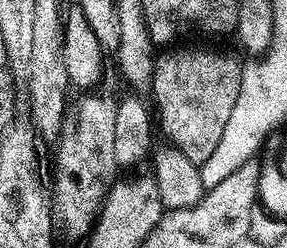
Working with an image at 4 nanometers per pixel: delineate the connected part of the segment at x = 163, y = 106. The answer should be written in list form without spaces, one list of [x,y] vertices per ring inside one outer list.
[[[197,46],[166,49],[156,55],[153,64],[151,97],[157,101],[159,126],[165,129],[170,143],[182,150],[187,160],[202,164],[215,151],[225,135],[227,120],[241,87],[242,67],[233,58],[217,50],[200,50]]]

